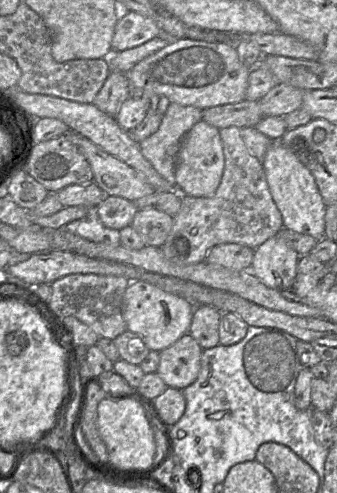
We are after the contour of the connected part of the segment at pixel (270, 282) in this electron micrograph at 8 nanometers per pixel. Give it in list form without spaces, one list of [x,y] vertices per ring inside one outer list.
[[[279,234],[254,250],[250,271],[266,286],[292,290],[300,255]]]

